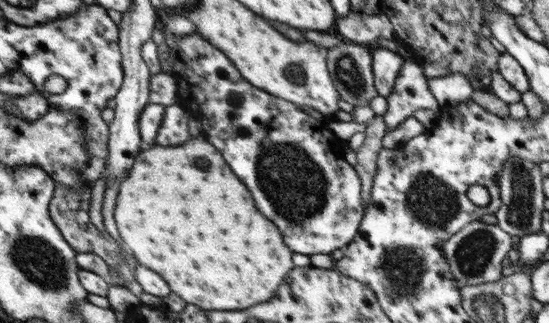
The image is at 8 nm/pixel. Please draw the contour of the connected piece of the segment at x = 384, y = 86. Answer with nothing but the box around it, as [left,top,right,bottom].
[373,46,404,97]

